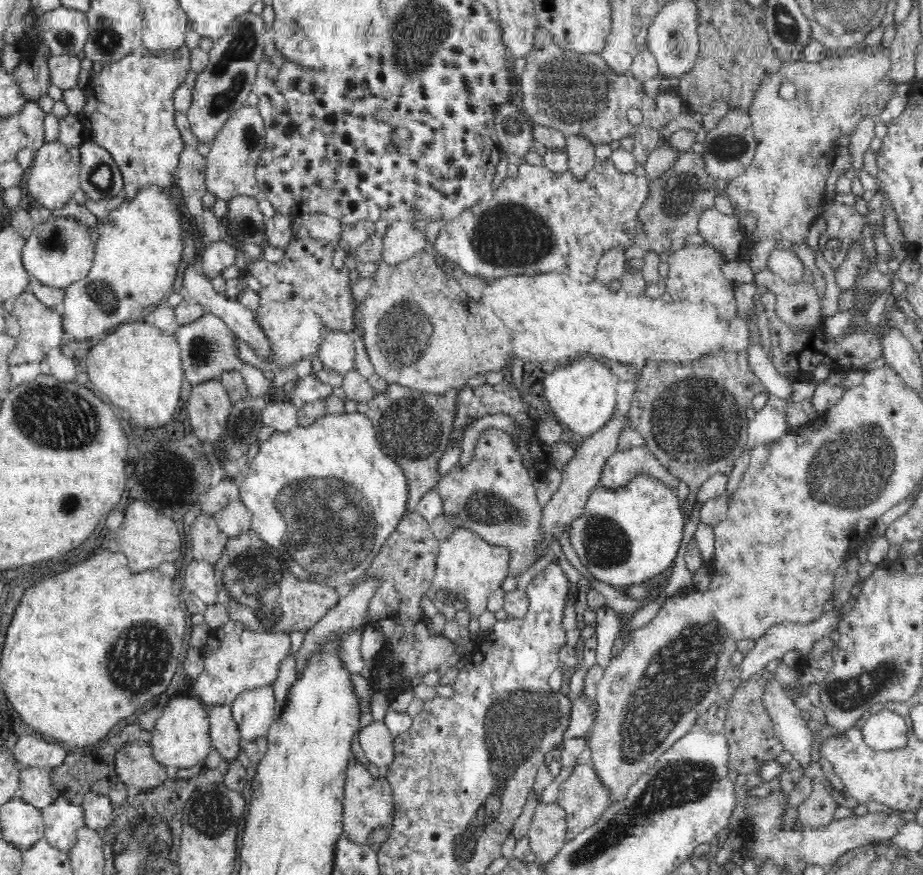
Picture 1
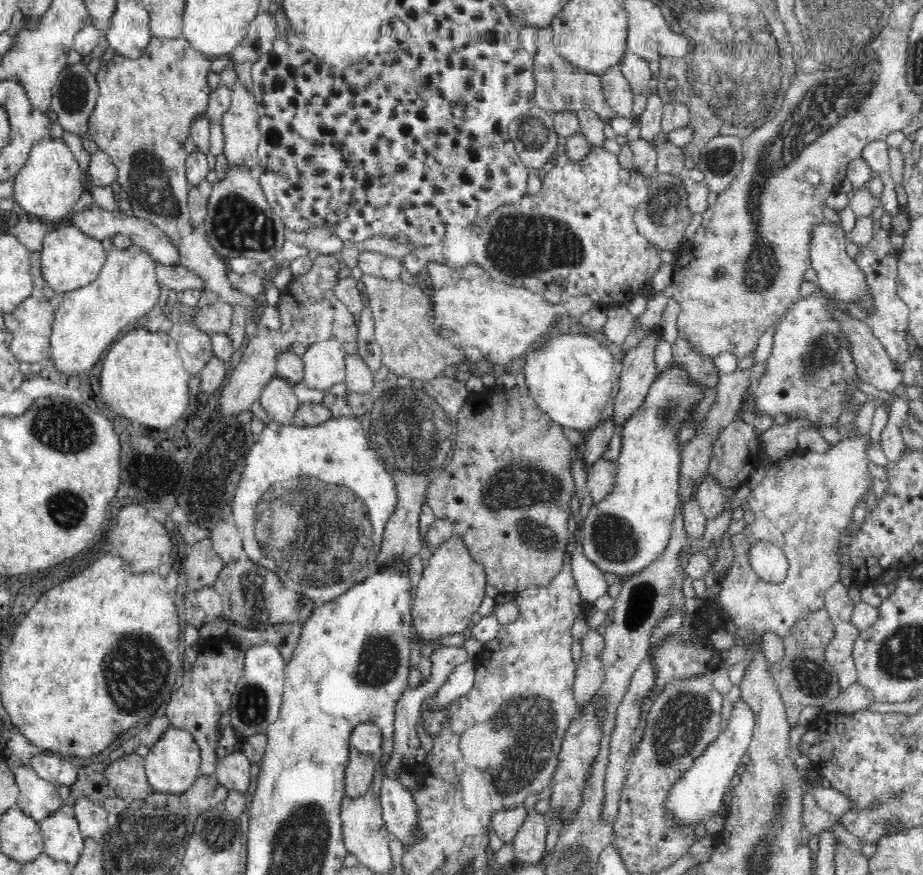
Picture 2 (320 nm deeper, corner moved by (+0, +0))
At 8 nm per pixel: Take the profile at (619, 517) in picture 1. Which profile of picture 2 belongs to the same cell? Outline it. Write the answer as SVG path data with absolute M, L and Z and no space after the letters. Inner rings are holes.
M670 363L668 369L661 372L652 383L645 402L640 405L640 408L638 408L634 414L632 414L632 418L626 420L626 424L623 424L622 429L619 432L622 438L622 448L620 450L620 456L617 458L618 470L614 486L604 499L599 500L591 506L590 510L588 510L588 516L586 516L585 519L585 527L581 530L581 549L586 555L586 558L588 558L592 564L596 565L596 568L599 568L604 572L610 572L610 574L617 574L618 577L635 575L643 568L652 564L652 562L654 562L664 550L666 550L671 539L676 516L676 505L679 501L677 487L679 442L677 440L677 434L680 432L680 428L682 428L684 422L686 422L686 419L684 418L688 418L690 410L692 410L692 408L694 408L694 406L706 396L706 392L708 392L708 390L701 390L701 388L689 384L689 380L687 380L687 376L685 376L685 370L683 370L678 364Z

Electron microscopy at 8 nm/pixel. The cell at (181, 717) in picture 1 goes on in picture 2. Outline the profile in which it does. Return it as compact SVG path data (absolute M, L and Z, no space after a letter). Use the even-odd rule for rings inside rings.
M170 724L163 730L160 738L150 746L150 751L143 758L145 760L145 771L148 777L152 791L180 794L188 791L188 788L194 784L195 780L200 775L200 749L196 743L195 736L192 732L181 728L176 728Z

